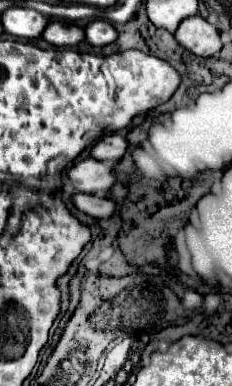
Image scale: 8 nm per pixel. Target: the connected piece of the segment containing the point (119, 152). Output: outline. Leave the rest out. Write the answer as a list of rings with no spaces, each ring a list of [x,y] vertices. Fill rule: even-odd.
[[[108,134],[92,148],[92,158],[98,158],[102,162],[120,160],[126,154],[126,150],[128,150],[128,140],[124,136]]]

